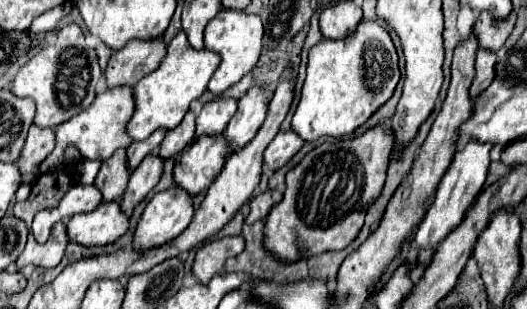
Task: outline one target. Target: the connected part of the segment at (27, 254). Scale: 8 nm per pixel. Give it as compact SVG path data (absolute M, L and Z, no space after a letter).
M57 223L51 231L51 237L45 243L39 243L33 237L33 233L29 233L29 241L25 245L25 251L17 259L17 269L27 267L29 263L43 267L43 269L59 265L59 261L65 255L67 243L69 243L69 237L67 237L67 225L65 223Z

